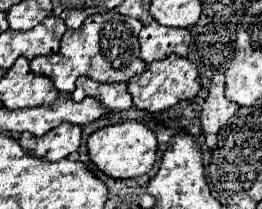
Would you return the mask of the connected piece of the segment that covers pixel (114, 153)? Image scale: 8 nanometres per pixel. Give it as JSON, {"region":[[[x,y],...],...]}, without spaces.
{"region":[[[124,121],[98,129],[88,139],[88,155],[98,171],[106,173],[112,179],[130,179],[140,177],[152,169],[156,163],[156,135],[138,121]]]}

